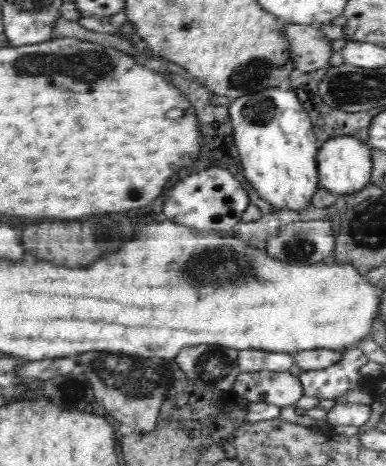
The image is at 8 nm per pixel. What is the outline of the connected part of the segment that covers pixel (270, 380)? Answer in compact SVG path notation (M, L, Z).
M289 371L240 373L233 386L239 397L251 403L264 401L273 408L294 405L303 395L300 379Z

